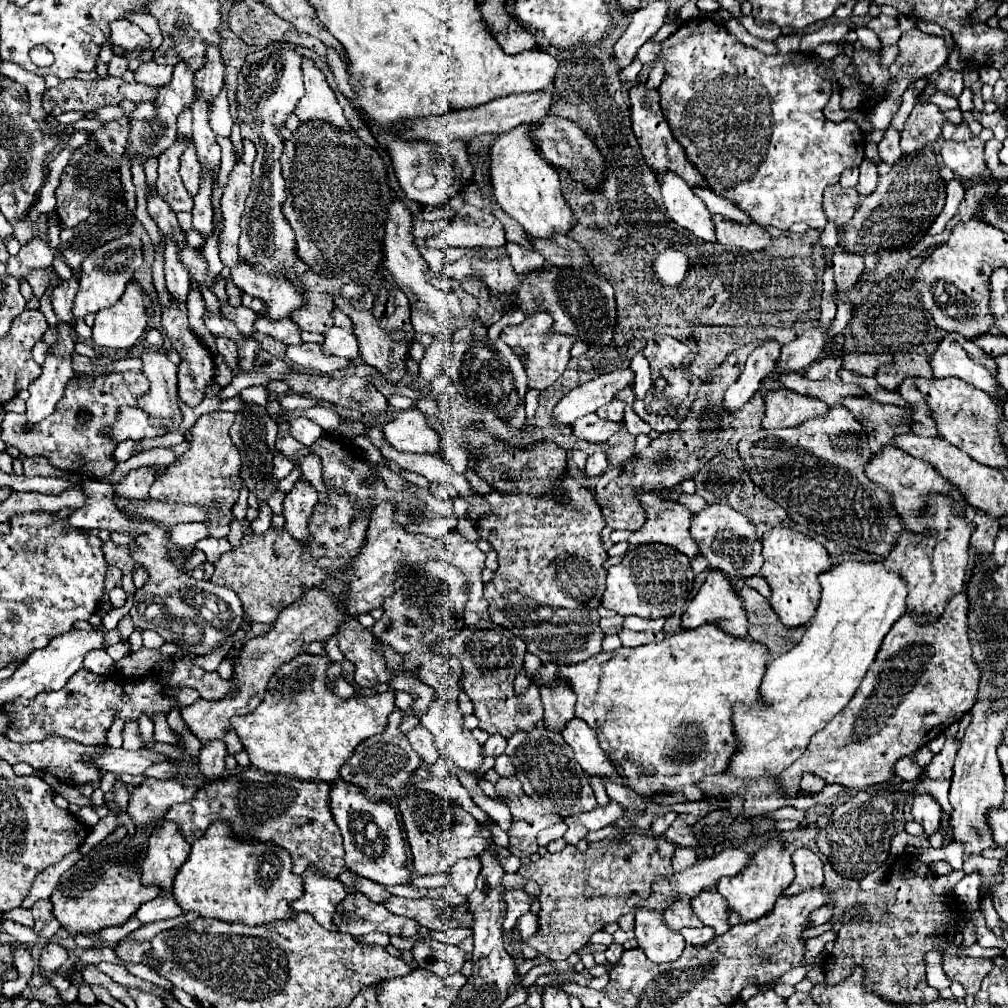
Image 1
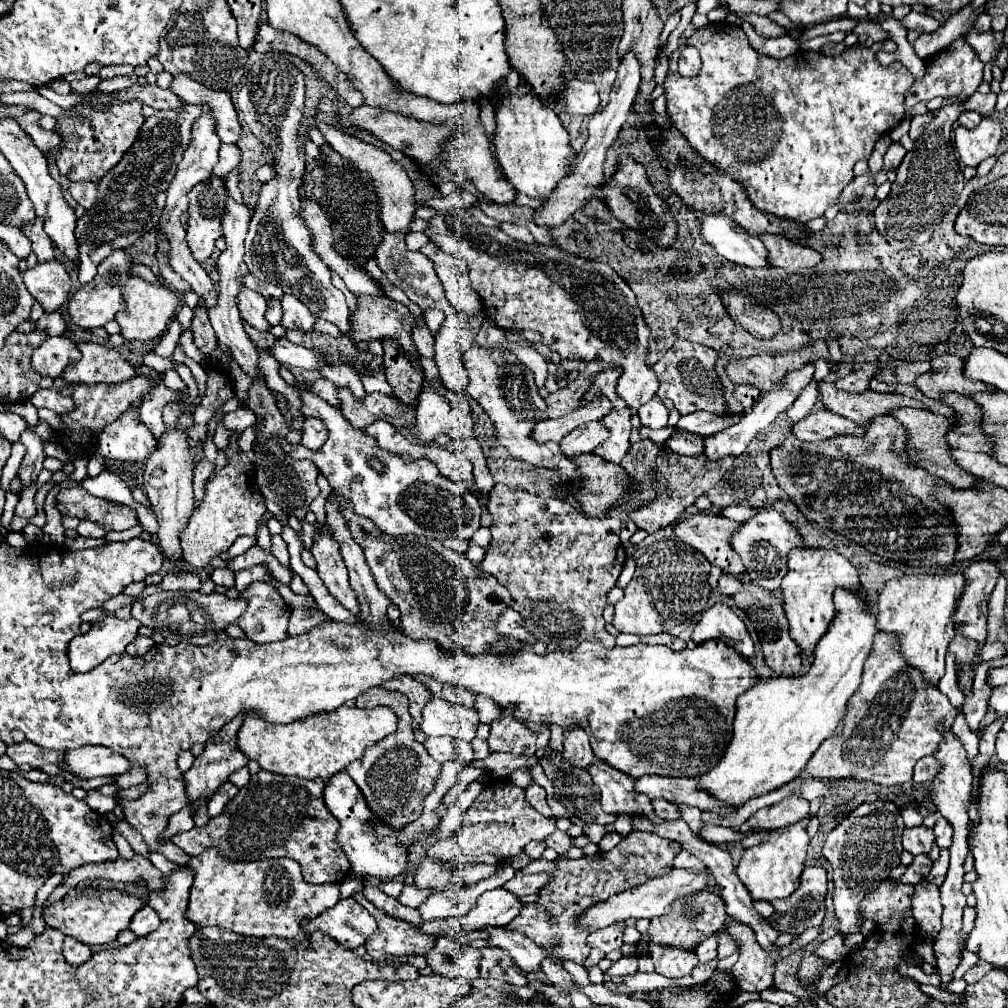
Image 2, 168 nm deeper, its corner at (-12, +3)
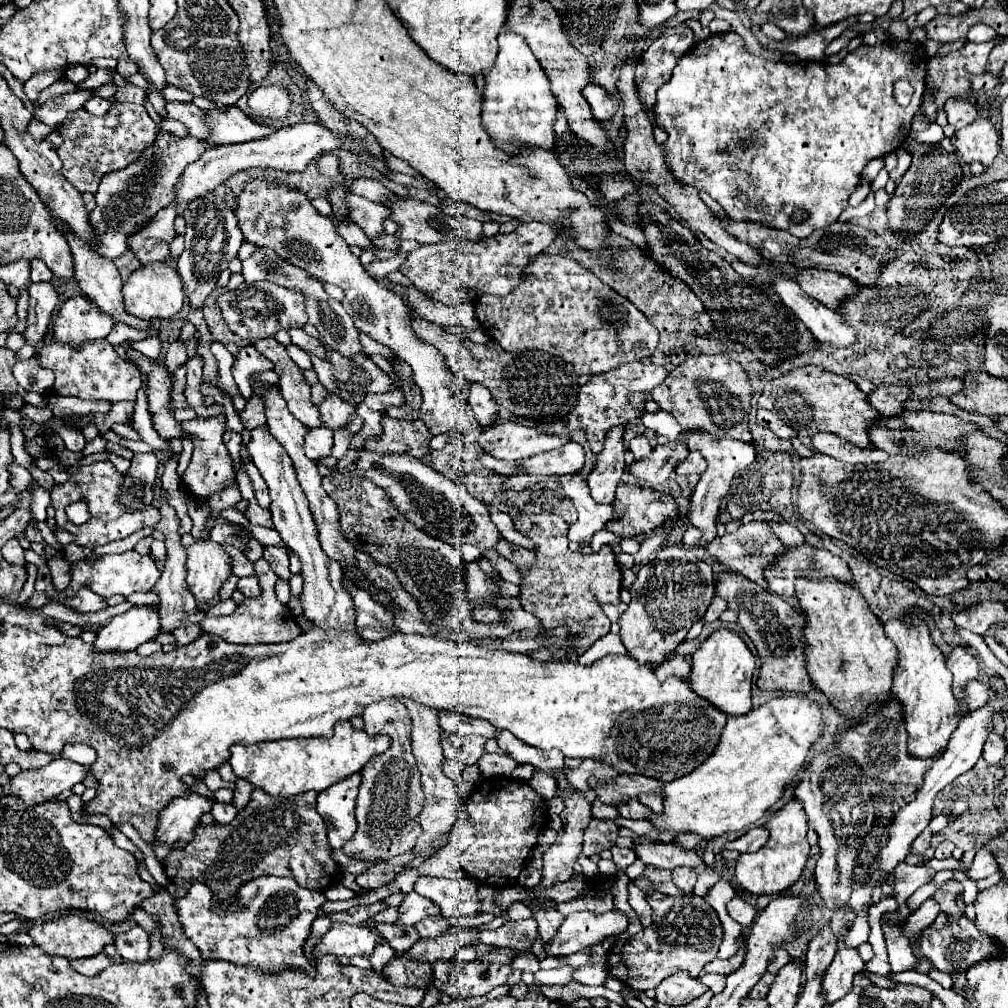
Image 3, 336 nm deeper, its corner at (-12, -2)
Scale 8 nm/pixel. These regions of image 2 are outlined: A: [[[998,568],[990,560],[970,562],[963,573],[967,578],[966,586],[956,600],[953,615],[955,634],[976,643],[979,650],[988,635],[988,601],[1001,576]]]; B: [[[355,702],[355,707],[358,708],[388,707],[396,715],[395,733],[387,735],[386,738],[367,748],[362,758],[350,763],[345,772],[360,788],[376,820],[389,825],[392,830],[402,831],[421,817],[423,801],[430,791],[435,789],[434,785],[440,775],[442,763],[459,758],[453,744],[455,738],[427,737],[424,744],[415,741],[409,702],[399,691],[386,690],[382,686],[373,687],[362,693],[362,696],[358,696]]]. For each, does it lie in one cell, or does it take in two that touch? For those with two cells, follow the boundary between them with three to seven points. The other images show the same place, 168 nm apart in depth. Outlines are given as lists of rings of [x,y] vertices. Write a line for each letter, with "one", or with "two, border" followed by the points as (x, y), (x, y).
A: one
B: two, border (424, 744), (423, 746), (427, 752), (441, 764)

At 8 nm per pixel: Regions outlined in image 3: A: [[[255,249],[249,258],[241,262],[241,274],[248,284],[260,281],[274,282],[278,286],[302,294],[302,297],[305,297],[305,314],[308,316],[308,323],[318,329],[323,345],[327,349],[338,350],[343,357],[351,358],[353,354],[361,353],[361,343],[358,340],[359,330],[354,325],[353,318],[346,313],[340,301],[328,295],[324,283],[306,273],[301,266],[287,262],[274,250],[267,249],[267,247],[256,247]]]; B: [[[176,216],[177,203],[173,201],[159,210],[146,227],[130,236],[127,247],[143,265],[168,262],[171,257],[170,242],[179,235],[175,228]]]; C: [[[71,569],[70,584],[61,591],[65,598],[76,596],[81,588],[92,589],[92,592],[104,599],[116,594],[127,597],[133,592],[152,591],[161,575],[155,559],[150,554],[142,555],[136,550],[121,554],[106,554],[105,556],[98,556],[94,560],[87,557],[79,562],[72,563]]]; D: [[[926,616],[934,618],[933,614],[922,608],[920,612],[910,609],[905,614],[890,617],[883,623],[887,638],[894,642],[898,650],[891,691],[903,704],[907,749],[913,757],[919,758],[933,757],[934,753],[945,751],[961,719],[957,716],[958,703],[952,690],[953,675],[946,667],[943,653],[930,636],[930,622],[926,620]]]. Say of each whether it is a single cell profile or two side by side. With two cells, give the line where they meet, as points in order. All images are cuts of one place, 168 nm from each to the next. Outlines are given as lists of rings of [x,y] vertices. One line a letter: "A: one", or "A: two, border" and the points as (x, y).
A: one
B: one
C: one
D: one

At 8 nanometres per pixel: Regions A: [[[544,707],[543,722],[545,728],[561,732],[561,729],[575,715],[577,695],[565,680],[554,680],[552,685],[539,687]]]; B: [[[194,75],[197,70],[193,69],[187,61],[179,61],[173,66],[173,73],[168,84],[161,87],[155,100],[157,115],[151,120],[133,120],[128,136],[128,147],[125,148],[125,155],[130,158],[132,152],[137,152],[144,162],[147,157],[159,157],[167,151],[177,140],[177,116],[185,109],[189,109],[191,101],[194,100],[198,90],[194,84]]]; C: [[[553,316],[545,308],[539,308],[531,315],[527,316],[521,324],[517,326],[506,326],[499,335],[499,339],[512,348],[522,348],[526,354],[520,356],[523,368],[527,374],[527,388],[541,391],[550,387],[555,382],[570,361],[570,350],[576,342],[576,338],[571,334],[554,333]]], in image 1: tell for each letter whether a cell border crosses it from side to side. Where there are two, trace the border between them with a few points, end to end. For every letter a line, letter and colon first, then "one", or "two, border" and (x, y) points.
A: one
B: one
C: one

